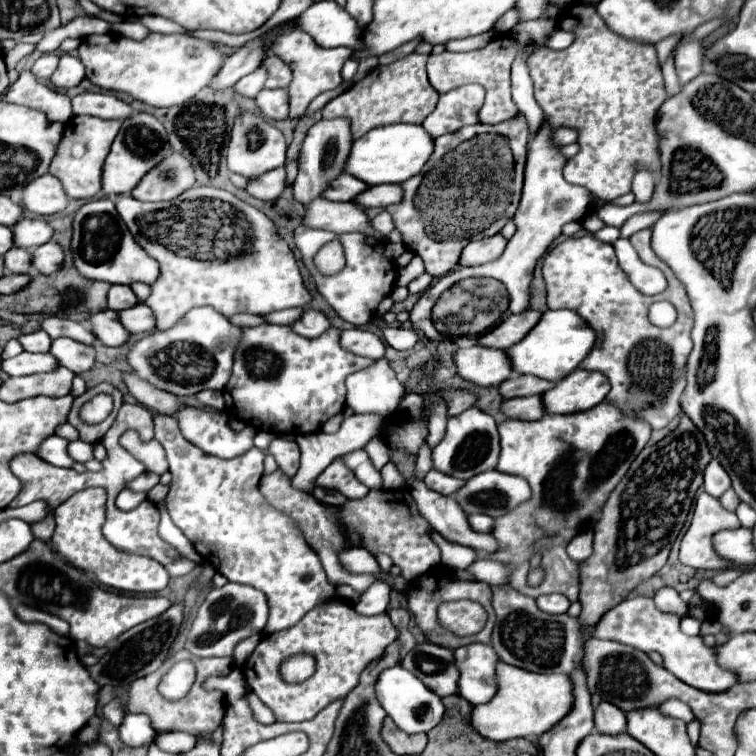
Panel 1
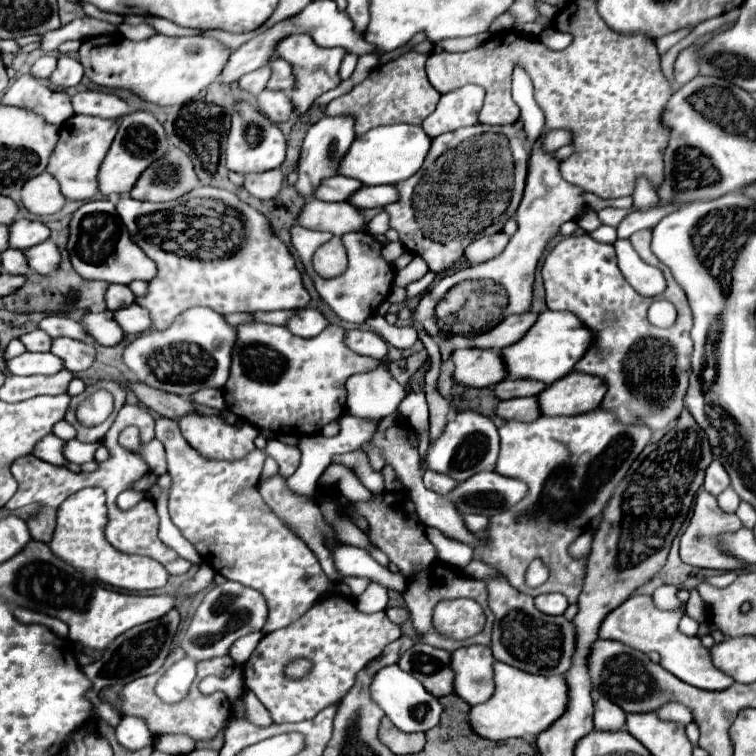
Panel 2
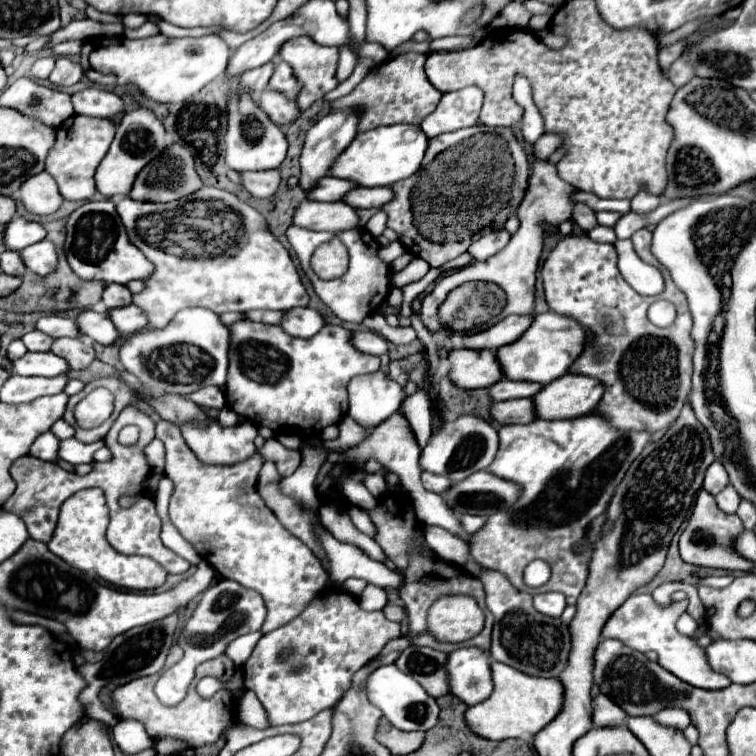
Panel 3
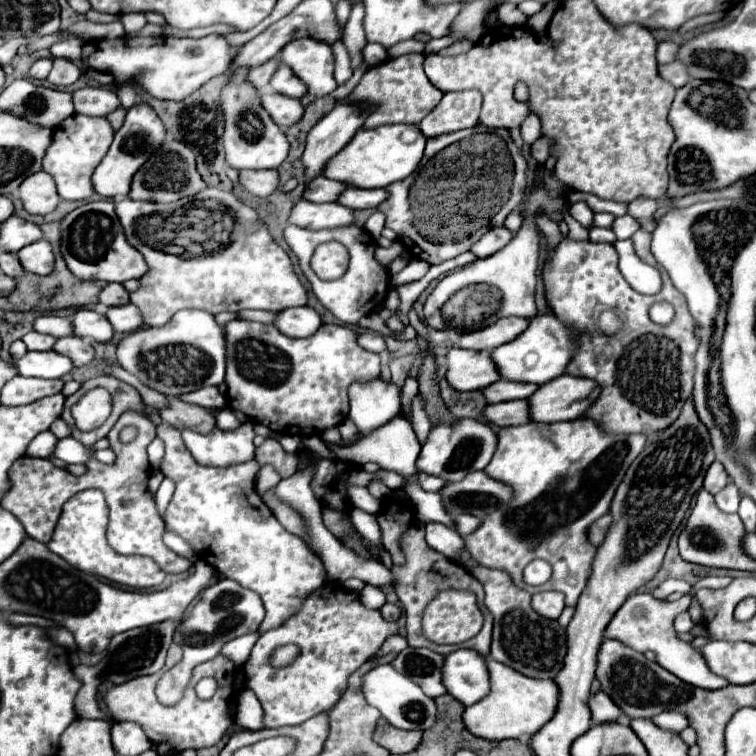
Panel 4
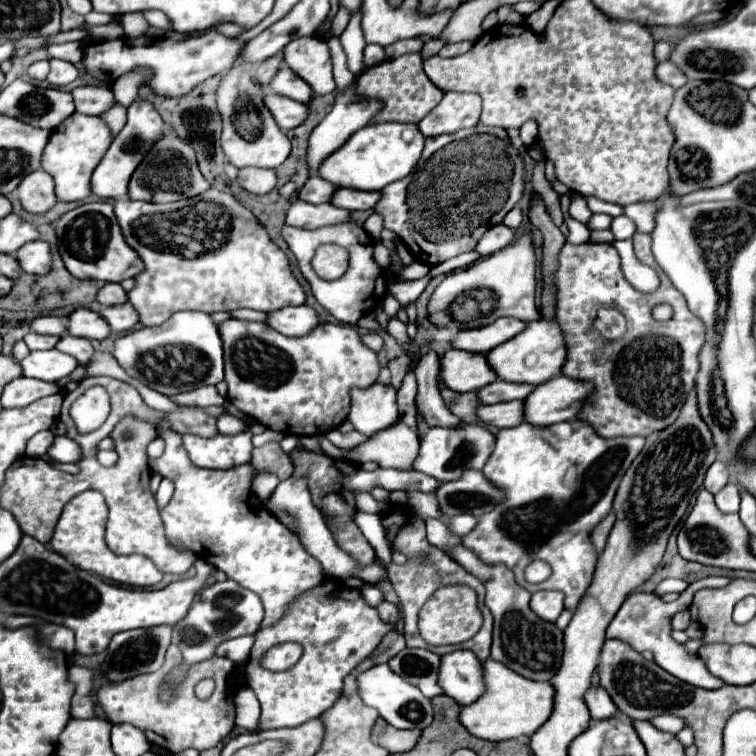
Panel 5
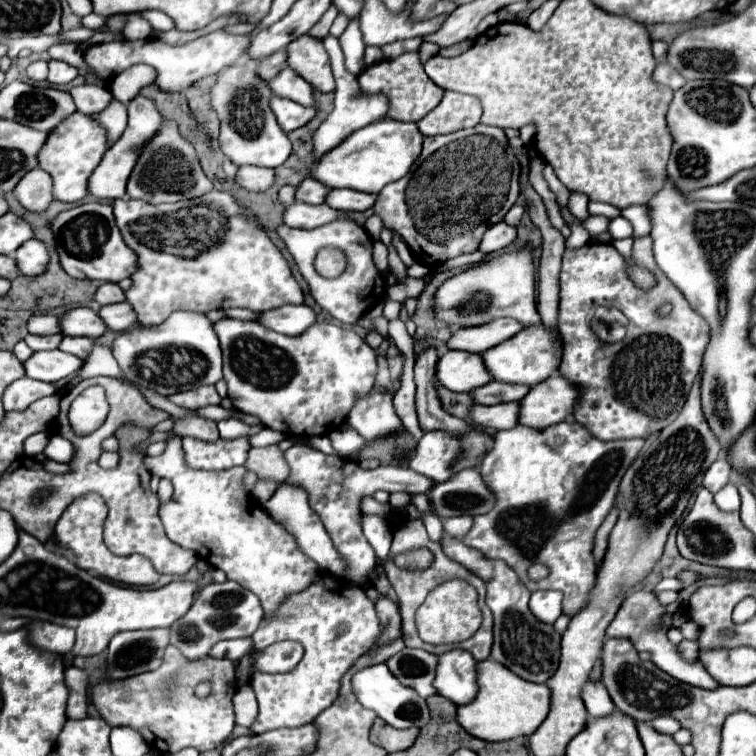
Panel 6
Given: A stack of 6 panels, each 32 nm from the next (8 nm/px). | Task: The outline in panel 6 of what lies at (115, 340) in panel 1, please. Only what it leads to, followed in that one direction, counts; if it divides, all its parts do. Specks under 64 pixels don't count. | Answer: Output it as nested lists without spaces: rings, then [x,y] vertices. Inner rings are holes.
[[[72,308],[66,310],[60,316],[60,332],[64,336],[90,336],[90,338],[100,338],[104,334],[106,326],[98,318],[98,314],[92,308]]]

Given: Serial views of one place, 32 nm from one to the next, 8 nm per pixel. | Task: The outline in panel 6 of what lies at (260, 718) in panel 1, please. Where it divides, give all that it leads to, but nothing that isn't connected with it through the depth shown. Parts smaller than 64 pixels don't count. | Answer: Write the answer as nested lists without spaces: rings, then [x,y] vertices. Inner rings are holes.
[[[250,684],[239,687],[233,696],[237,725],[250,727],[258,715],[258,702]]]

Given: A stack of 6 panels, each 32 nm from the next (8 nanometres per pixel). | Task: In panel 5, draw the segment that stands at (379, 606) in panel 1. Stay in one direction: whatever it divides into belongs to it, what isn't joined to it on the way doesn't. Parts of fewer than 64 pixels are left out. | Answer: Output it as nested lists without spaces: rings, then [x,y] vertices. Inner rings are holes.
[[[364,584],[364,586],[362,586],[362,594],[364,594],[366,602],[370,602],[372,606],[378,606],[378,602],[384,598],[382,592],[380,592],[376,586],[372,586],[372,584]]]

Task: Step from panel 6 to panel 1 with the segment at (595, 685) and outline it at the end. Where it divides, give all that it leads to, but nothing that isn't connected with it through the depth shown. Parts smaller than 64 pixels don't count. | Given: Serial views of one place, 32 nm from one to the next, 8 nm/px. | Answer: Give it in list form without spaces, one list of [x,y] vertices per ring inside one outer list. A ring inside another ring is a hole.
[[[602,700],[594,710],[594,724],[602,734],[620,734],[626,730],[626,716],[618,706]]]

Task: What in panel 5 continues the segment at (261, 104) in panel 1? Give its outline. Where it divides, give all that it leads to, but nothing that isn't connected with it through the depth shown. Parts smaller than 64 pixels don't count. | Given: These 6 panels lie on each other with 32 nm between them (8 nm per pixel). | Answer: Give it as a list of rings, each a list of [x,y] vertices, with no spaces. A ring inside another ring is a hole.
[[[270,94],[266,96],[266,106],[272,112],[272,116],[276,118],[276,124],[282,130],[292,130],[296,126],[300,126],[308,116],[310,116],[310,108],[302,106],[290,98],[282,98],[278,94]]]

